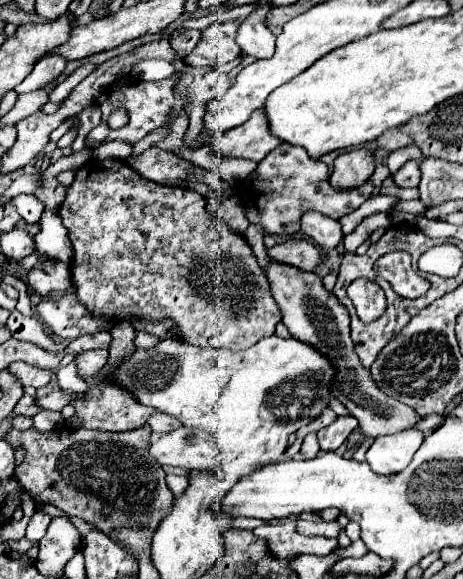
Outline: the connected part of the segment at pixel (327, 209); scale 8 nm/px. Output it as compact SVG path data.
M280 143L274 151L270 151L244 181L242 191L242 207L250 225L258 225L264 235L296 235L300 233L300 219L308 211L318 211L330 219L340 219L354 209L358 209L372 193L372 181L364 181L354 189L334 189L330 185L328 165L308 157L306 149Z

